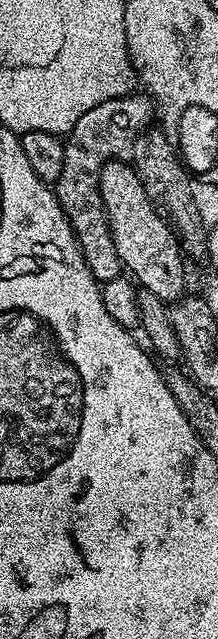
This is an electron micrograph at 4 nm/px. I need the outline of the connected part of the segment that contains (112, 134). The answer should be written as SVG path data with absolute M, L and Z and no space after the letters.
M135 92L126 94L122 98L104 100L104 104L96 104L96 108L88 108L80 120L65 135L62 147L64 148L64 168L60 171L57 182L53 183L54 195L58 197L60 208L64 216L68 216L68 224L80 244L80 252L92 272L92 276L101 284L108 280L116 280L123 277L124 267L120 256L116 252L116 244L112 240L110 225L106 219L106 213L102 207L102 197L98 191L98 174L102 171L107 162L122 160L133 151L136 140L140 135L145 134L150 122L154 118L156 103L149 94L145 92Z

